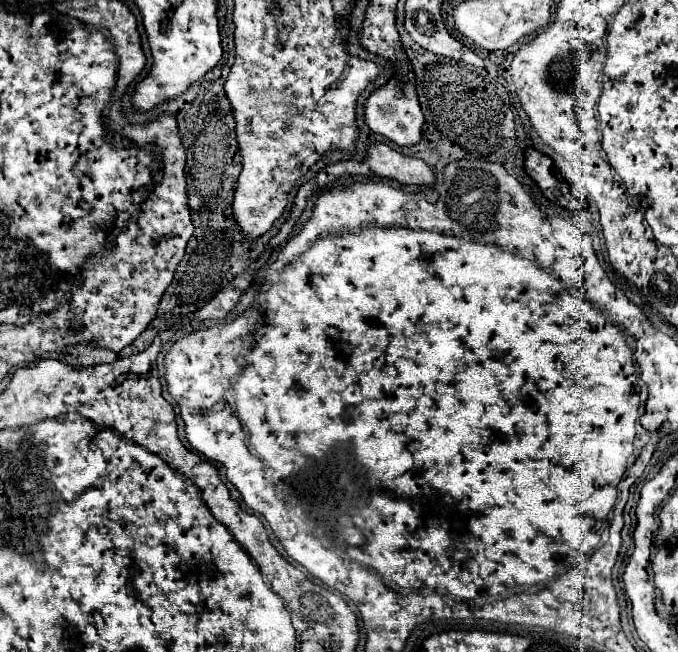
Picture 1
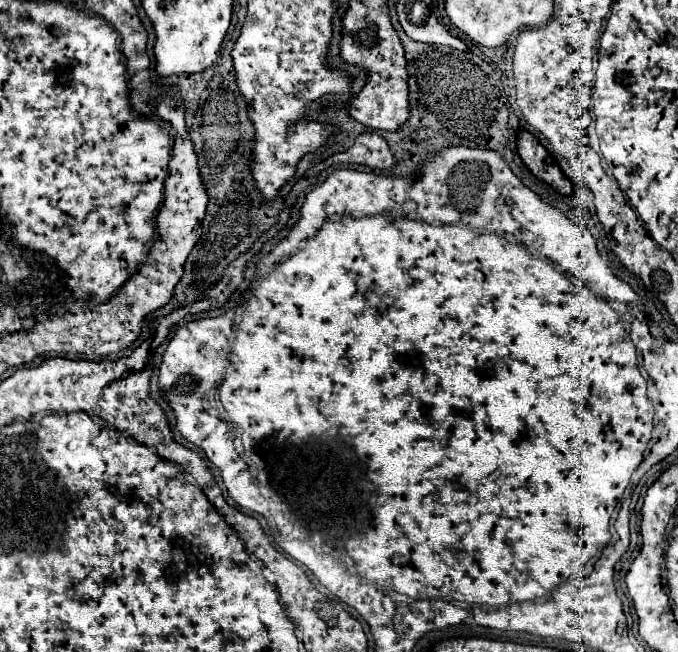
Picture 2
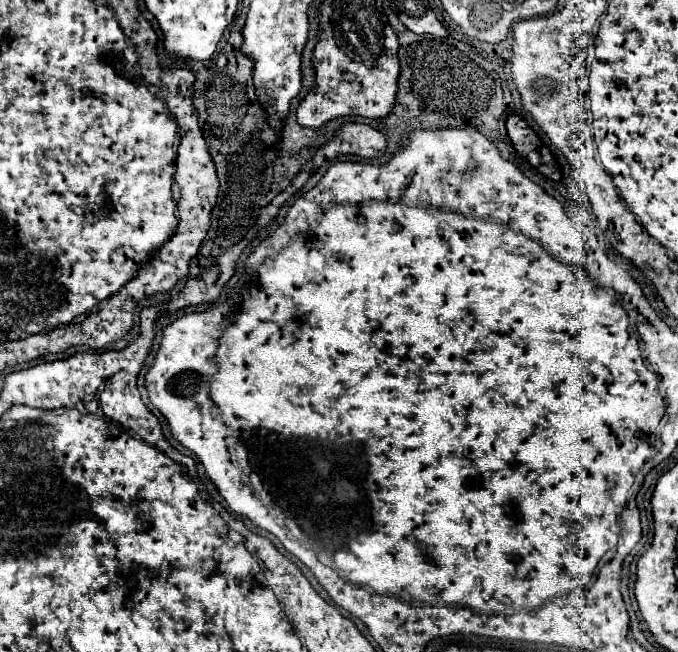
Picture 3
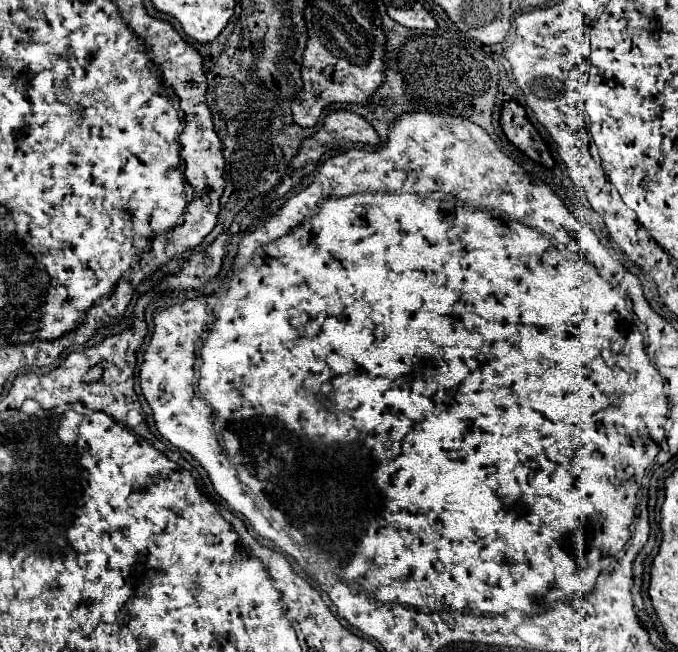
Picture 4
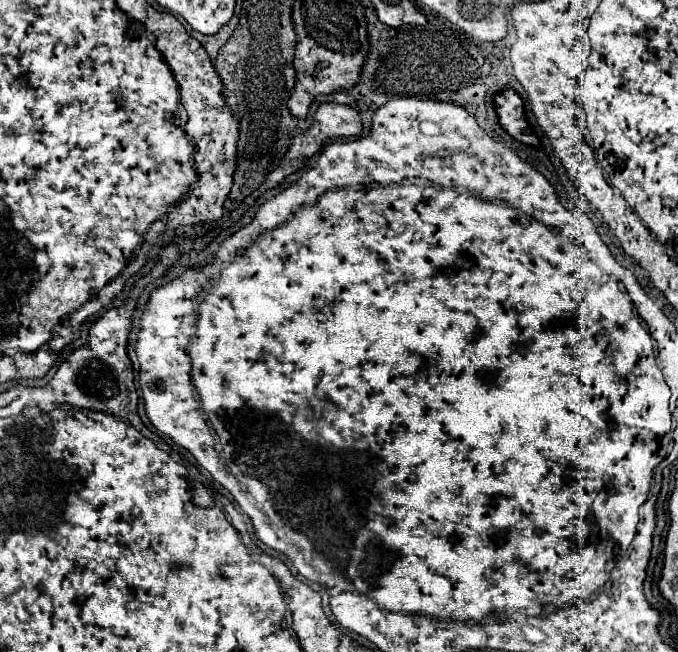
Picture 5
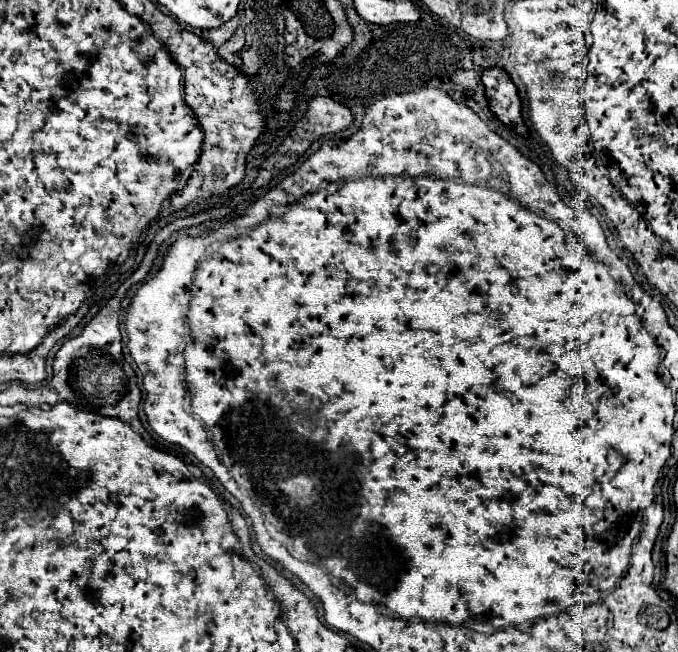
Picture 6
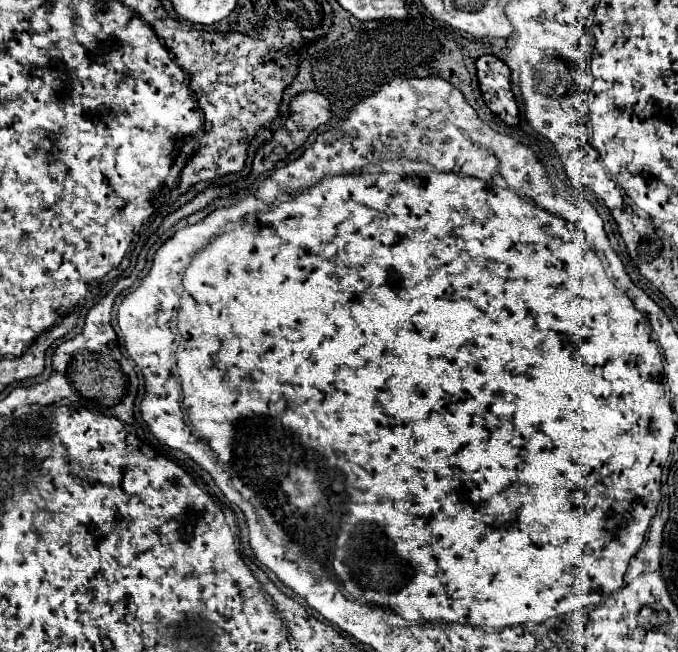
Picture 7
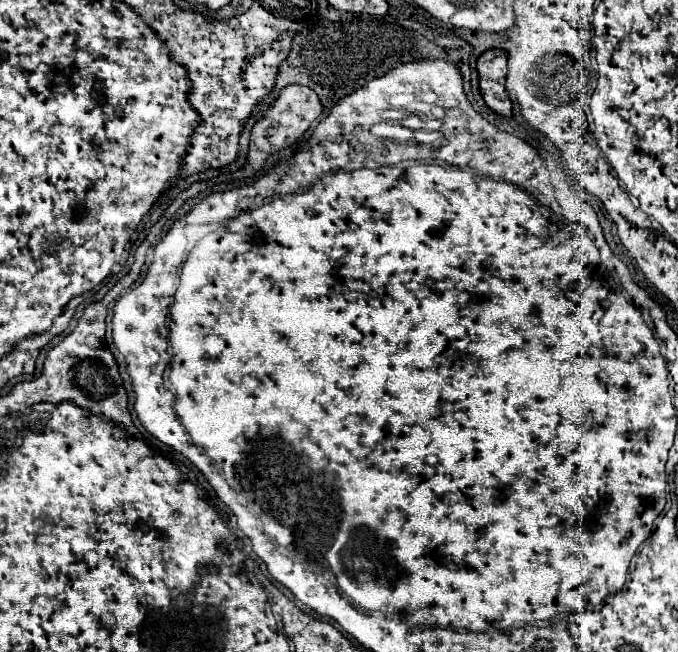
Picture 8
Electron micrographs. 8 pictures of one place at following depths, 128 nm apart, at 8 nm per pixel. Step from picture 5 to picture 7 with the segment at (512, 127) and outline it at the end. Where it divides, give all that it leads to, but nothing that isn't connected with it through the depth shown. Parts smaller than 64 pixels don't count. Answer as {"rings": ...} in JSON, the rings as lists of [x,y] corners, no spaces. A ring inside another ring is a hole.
{"rings":[[[480,56],[476,60],[480,92],[486,106],[506,124],[518,124],[518,106],[510,90],[510,68],[496,56]]]}

